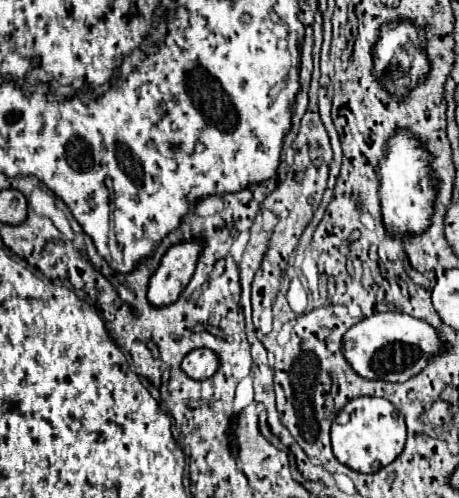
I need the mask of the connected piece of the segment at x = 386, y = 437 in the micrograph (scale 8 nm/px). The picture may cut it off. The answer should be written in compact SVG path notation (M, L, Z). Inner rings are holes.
M377 396L355 398L343 410L349 414L349 422L339 424L333 420L331 424L331 446L341 464L363 474L373 474L391 464L403 452L405 420L389 400Z

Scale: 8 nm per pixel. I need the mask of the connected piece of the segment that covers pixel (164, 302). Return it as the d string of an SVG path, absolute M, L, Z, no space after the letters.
M191 240L175 244L173 248L167 250L157 272L149 282L147 300L151 302L151 306L155 308L169 306L179 298L181 290L189 284L193 276L201 248L203 248L201 242Z

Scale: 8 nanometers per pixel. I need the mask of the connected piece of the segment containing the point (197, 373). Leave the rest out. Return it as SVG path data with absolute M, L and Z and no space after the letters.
M207 348L193 350L181 362L181 370L193 380L207 380L207 378L211 378L217 372L217 366L219 366L217 354L207 350Z

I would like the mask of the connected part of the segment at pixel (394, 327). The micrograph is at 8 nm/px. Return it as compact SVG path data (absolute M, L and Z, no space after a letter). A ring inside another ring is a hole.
M385 312L363 318L345 332L341 342L341 352L357 376L387 382L405 382L419 374L427 360L439 350L443 350L443 344L439 342L435 328L401 312Z

